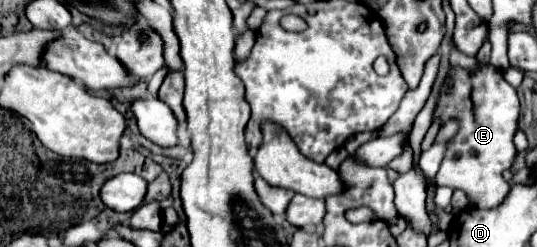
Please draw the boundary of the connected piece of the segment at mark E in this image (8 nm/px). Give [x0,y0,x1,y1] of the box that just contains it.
[434,65,518,209]

